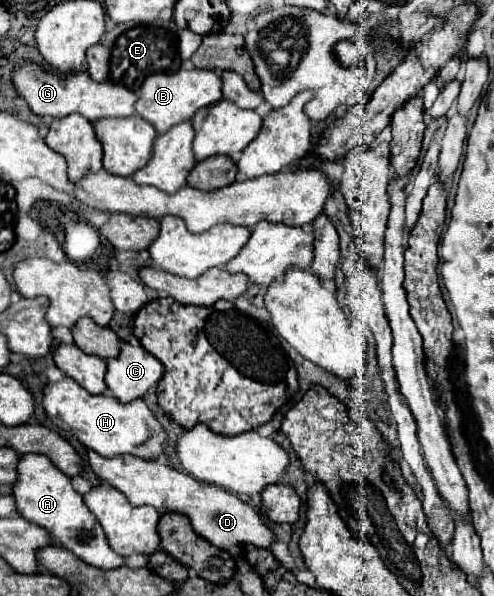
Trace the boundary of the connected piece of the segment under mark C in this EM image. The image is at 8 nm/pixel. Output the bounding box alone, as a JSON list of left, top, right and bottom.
[107,343,161,403]

